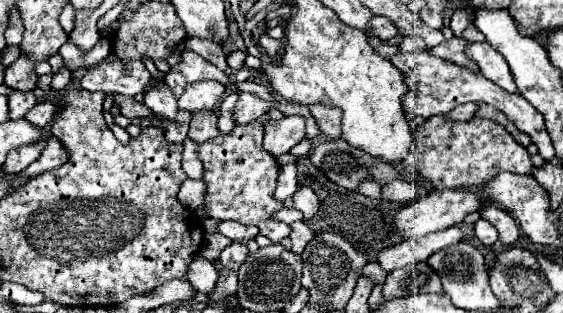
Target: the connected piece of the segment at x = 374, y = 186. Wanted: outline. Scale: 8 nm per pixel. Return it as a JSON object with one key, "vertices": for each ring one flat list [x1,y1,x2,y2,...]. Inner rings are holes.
{"vertices":[[364,179,364,181,362,181,362,187,358,187,358,191,360,191,362,195,378,197,378,199,380,199,380,185,378,185,376,181,372,181,372,179]]}

